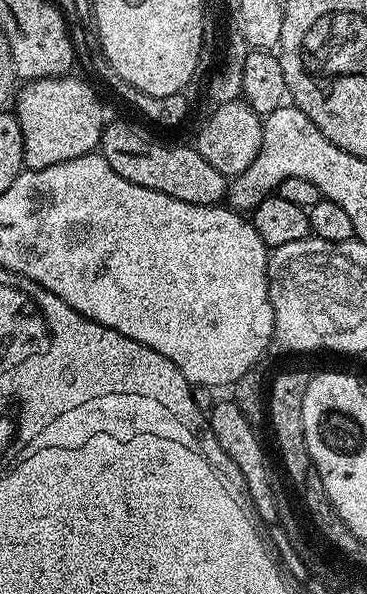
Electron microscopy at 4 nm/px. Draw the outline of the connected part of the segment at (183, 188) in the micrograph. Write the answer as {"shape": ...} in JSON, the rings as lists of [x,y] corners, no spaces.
{"shape":[[[110,120],[106,124],[99,152],[111,163],[111,171],[123,175],[139,187],[171,195],[171,199],[183,199],[183,203],[196,205],[220,205],[227,197],[227,177],[221,174],[196,147],[185,145],[164,145],[137,129],[132,129],[125,121]]]}

